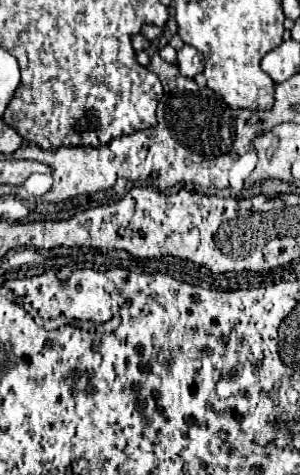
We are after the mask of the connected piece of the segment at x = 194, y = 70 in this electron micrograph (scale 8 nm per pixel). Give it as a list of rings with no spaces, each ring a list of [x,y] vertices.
[[[185,44],[185,46],[177,52],[177,56],[179,56],[177,66],[179,66],[179,70],[181,70],[183,76],[195,78],[195,74],[203,72],[203,54],[201,54],[197,48]]]

